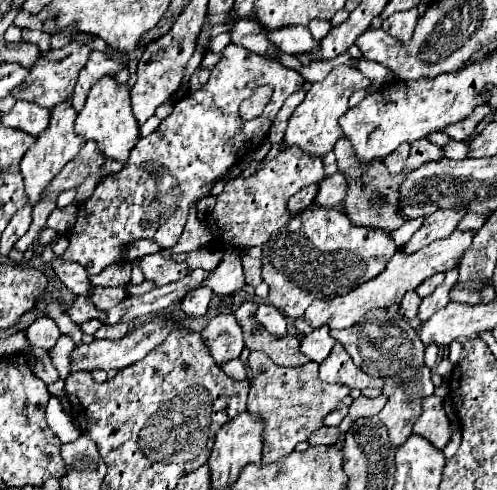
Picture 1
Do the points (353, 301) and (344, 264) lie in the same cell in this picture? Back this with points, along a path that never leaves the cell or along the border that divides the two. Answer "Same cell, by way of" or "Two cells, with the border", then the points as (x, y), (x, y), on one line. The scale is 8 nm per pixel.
Two cells, with the border (325, 299), (334, 299), (335, 297), (348, 294), (348, 292), (361, 286), (364, 282), (369, 282), (372, 278), (376, 278)

